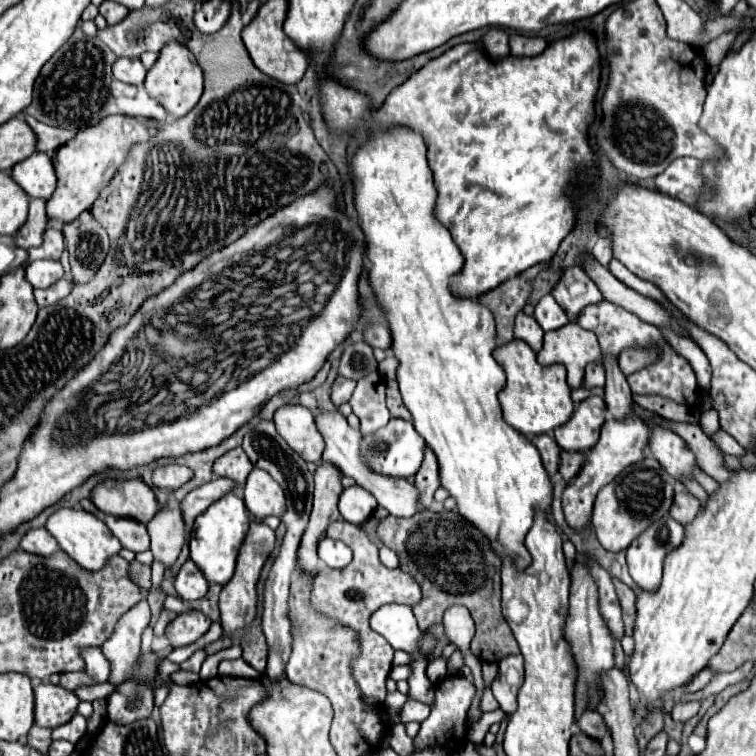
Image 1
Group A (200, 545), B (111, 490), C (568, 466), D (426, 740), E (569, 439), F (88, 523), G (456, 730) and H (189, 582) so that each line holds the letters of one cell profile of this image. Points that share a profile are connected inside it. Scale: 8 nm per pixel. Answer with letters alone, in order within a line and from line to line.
A
B
C
D G
E
F
H

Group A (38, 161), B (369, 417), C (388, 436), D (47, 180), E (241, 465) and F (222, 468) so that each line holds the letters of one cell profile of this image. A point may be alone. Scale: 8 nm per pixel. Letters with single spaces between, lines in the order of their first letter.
A D
B
C
E F

